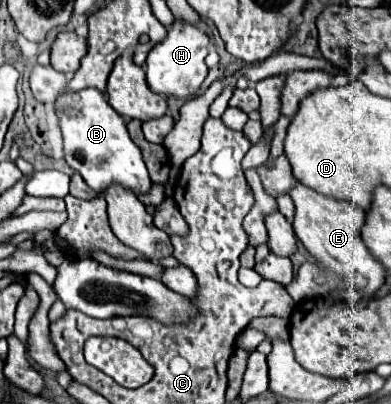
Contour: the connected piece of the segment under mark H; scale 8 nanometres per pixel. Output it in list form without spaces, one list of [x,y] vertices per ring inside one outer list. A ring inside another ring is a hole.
[[[175,20],[173,26],[167,28],[167,38],[163,42],[159,42],[147,56],[147,84],[155,94],[161,96],[175,96],[175,98],[189,98],[195,96],[195,92],[199,90],[199,86],[203,84],[203,80],[207,78],[207,64],[205,64],[205,56],[207,56],[207,48],[209,48],[209,36],[199,30],[193,24]]]

